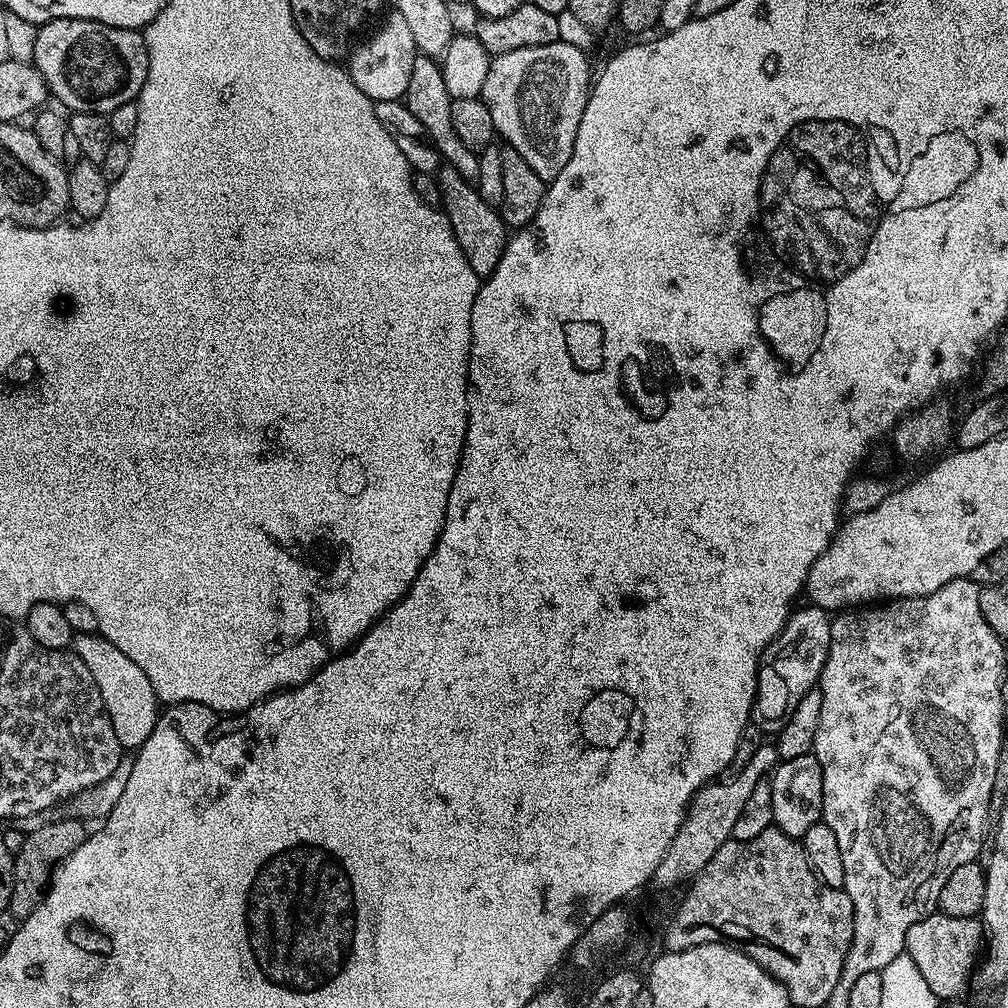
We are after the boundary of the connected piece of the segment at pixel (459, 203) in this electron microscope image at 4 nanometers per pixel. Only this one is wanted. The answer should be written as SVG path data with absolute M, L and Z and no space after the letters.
M444 166L444 169L438 172L438 179L442 211L448 217L466 262L470 262L470 270L474 270L474 274L481 278L491 276L502 258L505 246L508 245L510 239L508 225L505 224L499 211L493 205L486 203L479 191L469 181L464 180L462 174L458 174L458 170Z

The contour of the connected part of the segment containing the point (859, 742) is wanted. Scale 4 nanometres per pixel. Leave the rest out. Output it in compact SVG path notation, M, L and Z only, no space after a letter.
M961 578L946 582L934 594L925 596L906 596L902 600L893 600L891 602L881 603L879 606L864 606L859 610L844 610L839 613L832 621L832 637L830 638L830 650L824 663L824 669L818 681L818 687L822 694L822 714L818 718L818 730L814 734L814 746L812 752L818 758L822 766L822 794L824 795L824 814L823 823L834 830L834 838L838 838L838 850L842 850L842 870L844 871L844 893L850 898L854 906L854 938L853 943L859 938L866 938L866 910L876 910L876 908L894 908L894 918L896 918L896 906L906 912L908 906L914 908L916 900L920 894L926 894L926 886L930 884L930 877L939 874L941 879L954 874L958 866L966 866L977 859L982 846L982 840L985 833L989 831L990 820L988 824L988 807L992 804L992 787L996 784L996 767L1000 764L1000 747L1004 744L1004 644L1005 641L996 631L989 626L982 612L980 605L981 585L978 585L970 578Z

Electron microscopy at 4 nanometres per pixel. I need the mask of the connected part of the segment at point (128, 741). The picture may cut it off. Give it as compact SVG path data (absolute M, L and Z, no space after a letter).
M77 632L72 637L71 647L76 656L86 662L86 670L94 674L94 682L98 686L98 694L102 694L104 713L110 718L110 726L114 726L121 749L135 750L141 748L150 738L156 725L158 701L154 686L150 686L150 678L142 674L142 666L137 666L114 646L105 636L94 632Z

